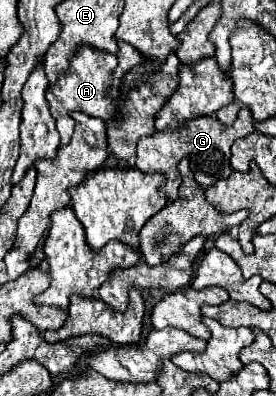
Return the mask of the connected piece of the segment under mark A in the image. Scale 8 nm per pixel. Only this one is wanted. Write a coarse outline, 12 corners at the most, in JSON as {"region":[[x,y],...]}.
{"region":[[79,46],[69,74],[47,88],[61,146],[69,112],[113,118],[117,56]]}

